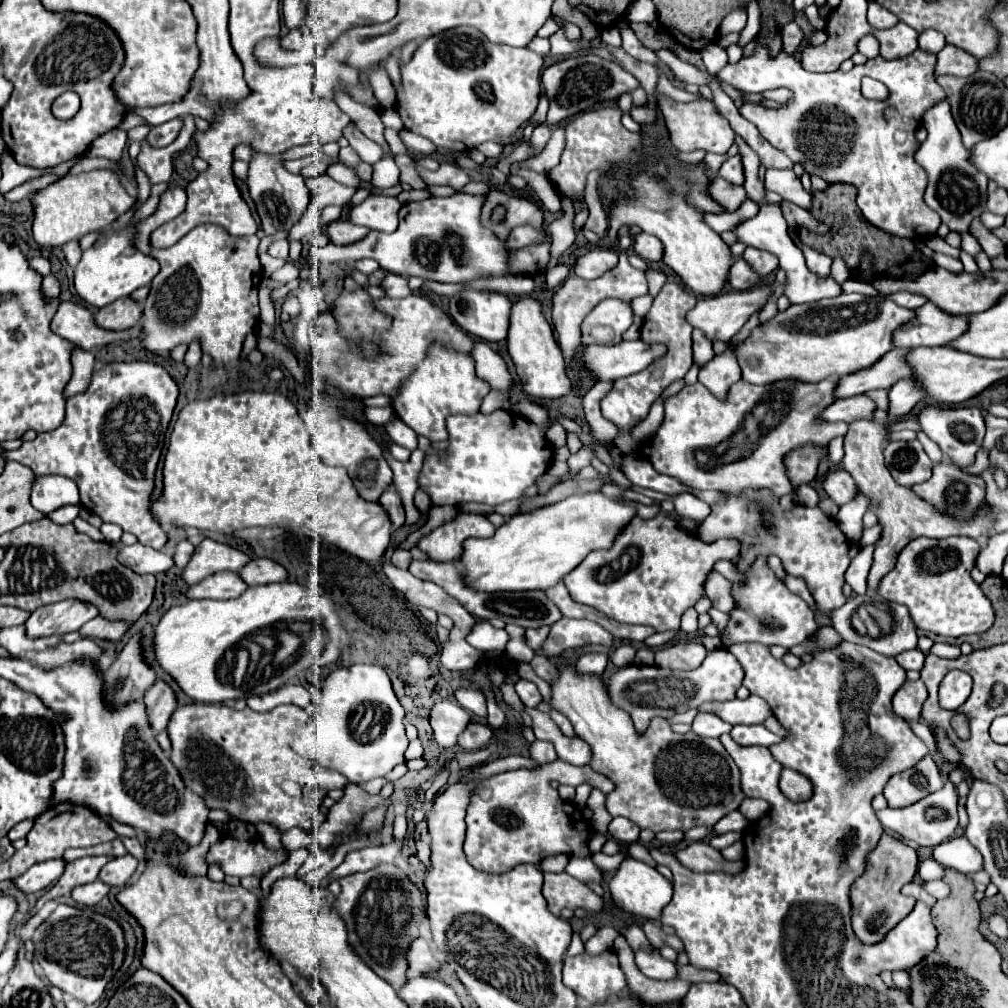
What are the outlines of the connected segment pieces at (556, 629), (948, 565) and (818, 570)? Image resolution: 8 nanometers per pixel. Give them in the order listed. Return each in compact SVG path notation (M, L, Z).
M561 617L555 625L551 625L551 633L543 645L543 653L551 657L565 649L577 649L585 645L611 647L613 637L601 625L589 619Z
M971 537L913 539L897 557L895 567L879 581L877 593L885 601L897 601L909 609L917 629L933 631L945 637L959 637L987 631L993 621L993 609L979 585L971 579L979 543Z
M741 493L739 497L737 495L729 495L725 503L719 503L719 505L713 505L711 507L711 515L699 525L697 529L697 535L701 537L701 541L705 543L713 543L721 537L737 537L743 541L743 547L741 547L741 559L737 563L739 569L745 569L757 555L769 555L769 553L775 553L779 555L779 559L783 561L783 567L787 573L791 575L799 575L807 581L807 587L815 599L815 605L817 605L817 611L815 611L815 621L819 623L819 627L827 627L831 625L829 621L829 615L833 609L841 607L847 603L847 597L843 595L841 587L845 583L843 579L843 573L845 569L849 567L849 557L847 557L847 549L849 549L849 541L847 537L837 529L837 523L833 519L829 519L827 515L823 515L819 511L819 507L807 508L803 505L797 505L793 511L789 513L783 513L781 507L779 507L779 499L773 497L771 493Z

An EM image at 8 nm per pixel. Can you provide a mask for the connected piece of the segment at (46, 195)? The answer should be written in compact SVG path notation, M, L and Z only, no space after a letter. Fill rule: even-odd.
M95 169L95 171L87 171L87 173L77 173L77 175L63 175L61 179L53 181L51 185L47 185L45 189L39 189L33 193L31 197L31 205L33 205L33 237L41 247L61 247L67 241L75 239L75 237L83 237L85 233L91 231L101 231L107 229L117 217L121 217L131 205L135 203L135 197L131 197L125 187L121 185L119 177L113 171L107 169Z

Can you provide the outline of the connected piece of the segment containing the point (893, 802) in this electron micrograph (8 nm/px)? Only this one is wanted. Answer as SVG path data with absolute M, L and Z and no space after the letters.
M927 755L913 769L893 775L883 789L883 795L889 801L889 807L907 807L941 787L943 779L939 775L939 769Z

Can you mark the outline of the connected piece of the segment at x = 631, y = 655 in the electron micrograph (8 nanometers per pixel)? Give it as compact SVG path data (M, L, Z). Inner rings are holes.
M621 643L613 655L611 655L611 661L617 665L617 667L629 667L633 665L633 659L635 659L635 647L629 645L629 643Z

